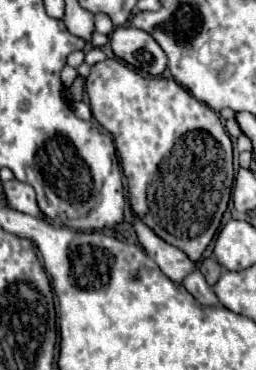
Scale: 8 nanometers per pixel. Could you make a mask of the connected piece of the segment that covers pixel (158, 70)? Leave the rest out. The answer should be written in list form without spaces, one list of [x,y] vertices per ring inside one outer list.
[[[119,26],[109,36],[109,42],[117,58],[145,74],[159,76],[167,68],[167,56],[163,48],[153,40],[153,36],[135,26]]]

